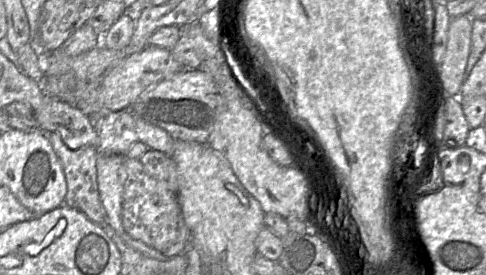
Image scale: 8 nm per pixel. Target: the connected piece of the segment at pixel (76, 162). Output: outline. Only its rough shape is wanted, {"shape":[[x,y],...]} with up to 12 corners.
{"shape":[[49,140],[62,165],[64,205],[106,223],[97,184],[97,147]]}

